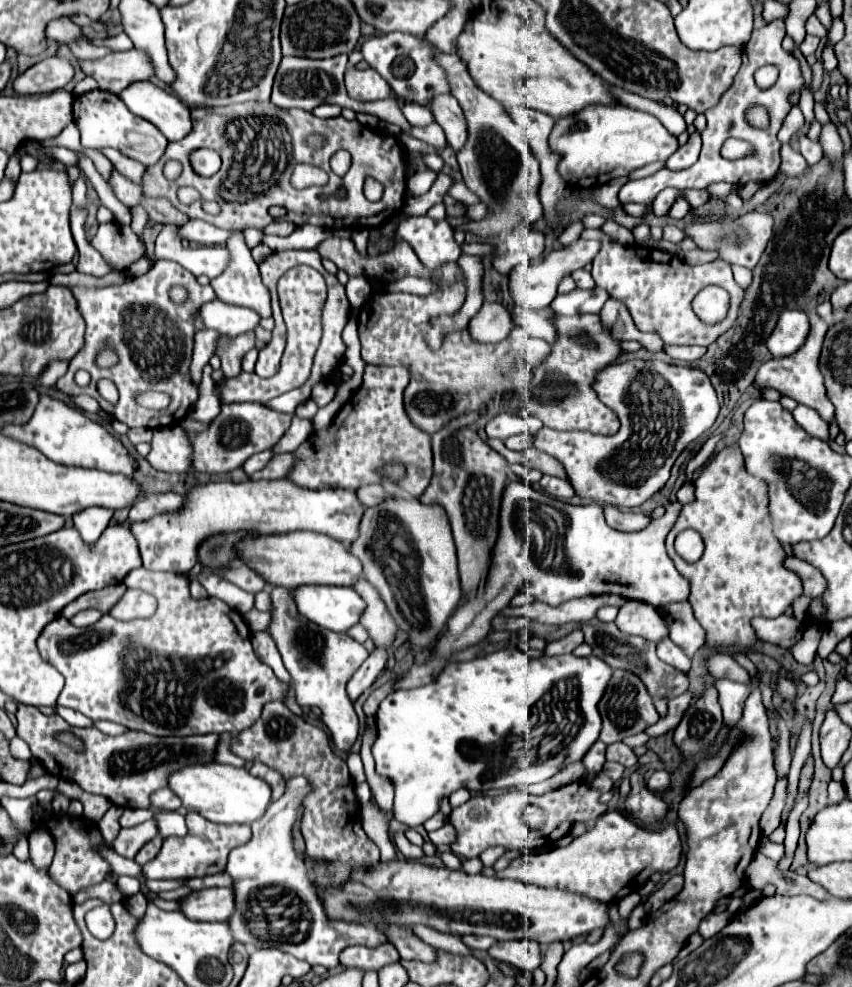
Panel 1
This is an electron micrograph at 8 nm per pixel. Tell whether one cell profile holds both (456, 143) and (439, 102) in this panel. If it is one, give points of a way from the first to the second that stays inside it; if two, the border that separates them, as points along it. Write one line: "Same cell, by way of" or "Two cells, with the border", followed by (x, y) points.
Same cell, by way of (455, 121)

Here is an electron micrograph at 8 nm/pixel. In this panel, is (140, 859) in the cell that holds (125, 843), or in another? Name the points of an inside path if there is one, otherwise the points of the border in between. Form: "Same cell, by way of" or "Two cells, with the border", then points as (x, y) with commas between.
Two cells, with the border (133, 860), (135, 855), (143, 848), (143, 845), (146, 845), (158, 834)

